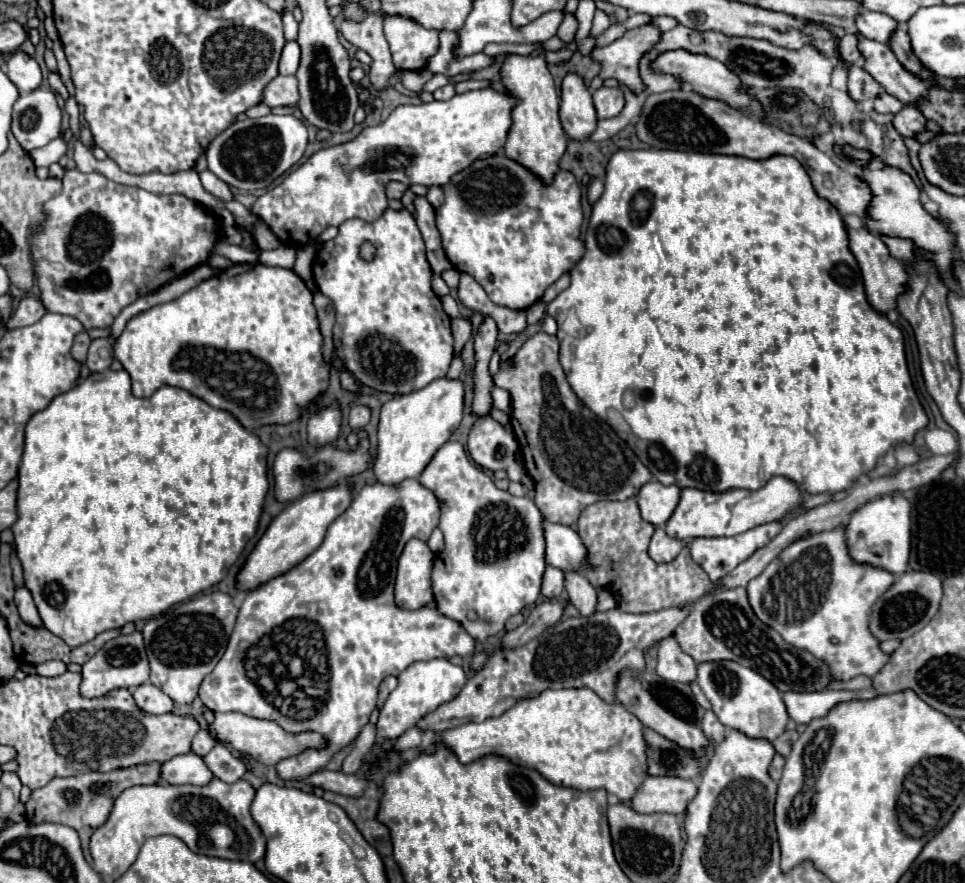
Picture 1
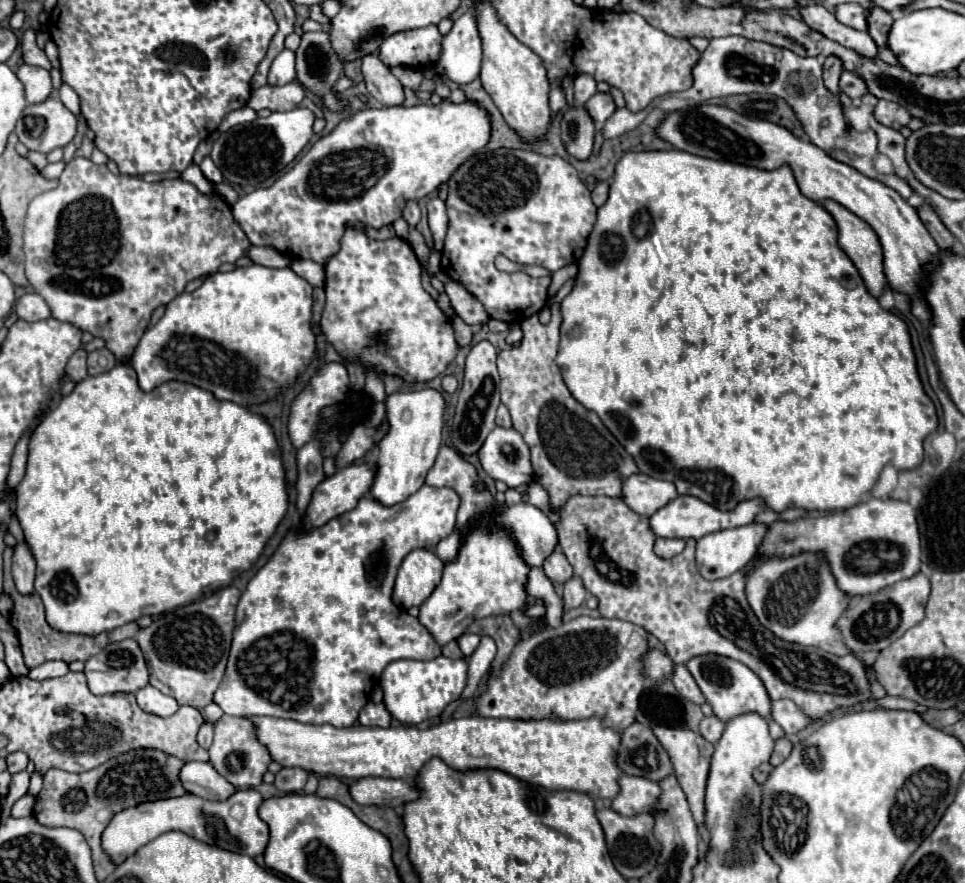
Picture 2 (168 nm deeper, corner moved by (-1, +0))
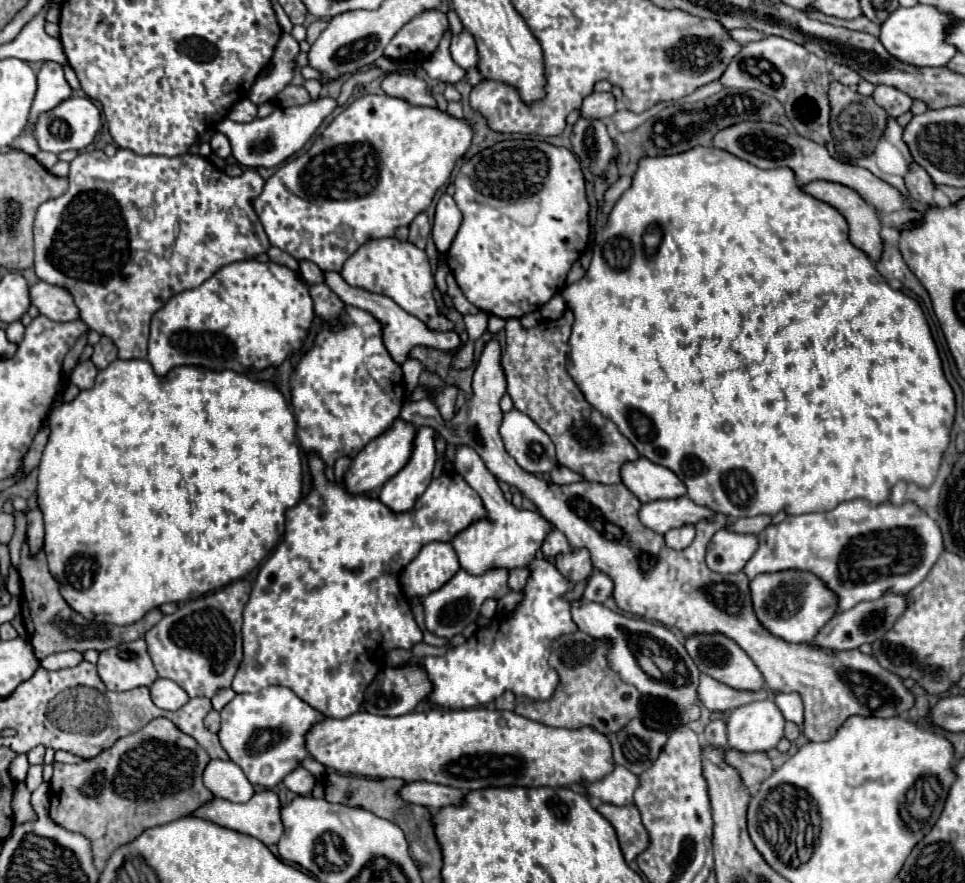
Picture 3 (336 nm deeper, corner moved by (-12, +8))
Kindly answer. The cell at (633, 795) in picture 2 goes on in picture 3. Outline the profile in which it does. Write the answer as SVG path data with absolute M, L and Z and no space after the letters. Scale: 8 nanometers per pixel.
M616 766L612 774L594 784L584 784L590 796L598 796L600 800L616 806L626 806L634 802L634 792L640 786L638 774L630 772L624 766Z

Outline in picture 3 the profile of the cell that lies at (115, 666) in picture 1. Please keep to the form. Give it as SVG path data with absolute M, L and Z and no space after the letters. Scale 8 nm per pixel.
M142 638L100 652L98 674L106 688L116 692L150 686L158 678Z

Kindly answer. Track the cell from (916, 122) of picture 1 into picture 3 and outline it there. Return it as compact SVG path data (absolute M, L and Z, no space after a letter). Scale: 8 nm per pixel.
M876 86L872 98L876 100L876 104L880 108L884 108L888 112L888 116L892 118L898 118L902 116L904 112L910 110L912 106L912 98L896 88L890 88L890 86Z

